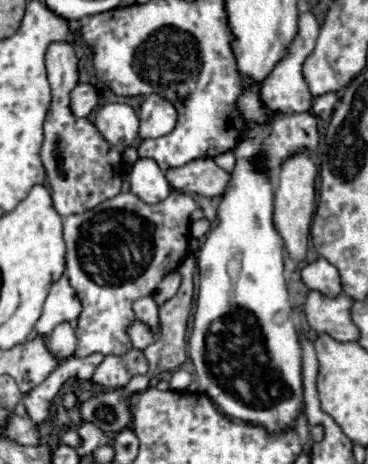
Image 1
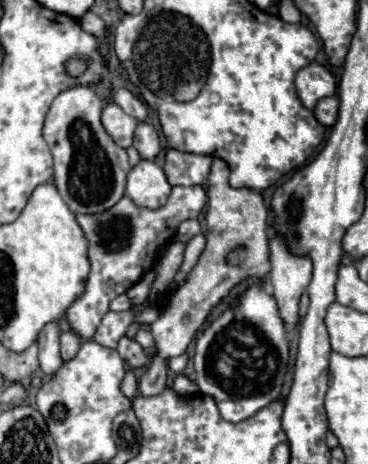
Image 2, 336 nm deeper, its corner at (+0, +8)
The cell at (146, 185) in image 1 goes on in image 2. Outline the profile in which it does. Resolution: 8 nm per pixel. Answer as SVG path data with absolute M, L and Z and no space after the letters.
M140 160L128 174L126 196L140 208L162 208L170 190L164 170L152 160Z

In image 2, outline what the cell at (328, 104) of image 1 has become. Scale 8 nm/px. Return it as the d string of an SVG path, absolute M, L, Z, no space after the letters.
M336 96L322 98L314 108L314 116L318 118L322 126L334 126L336 116L338 116L338 98Z

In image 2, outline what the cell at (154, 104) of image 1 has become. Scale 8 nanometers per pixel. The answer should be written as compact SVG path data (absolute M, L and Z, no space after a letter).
M140 122L138 128L136 128L136 132L134 132L134 148L138 150L140 158L154 160L162 152L158 130L152 124Z

